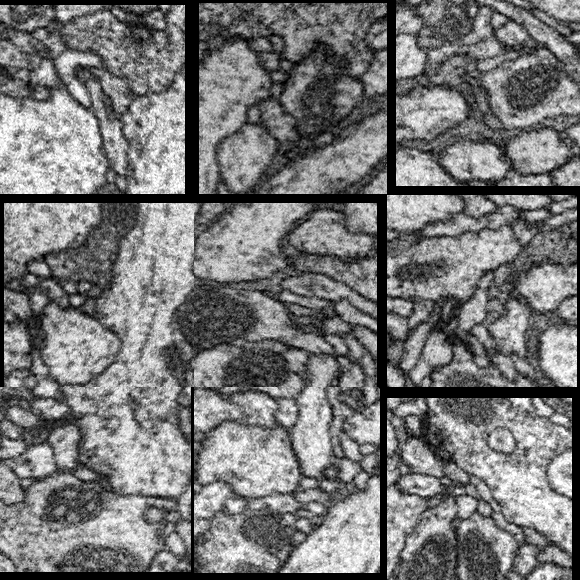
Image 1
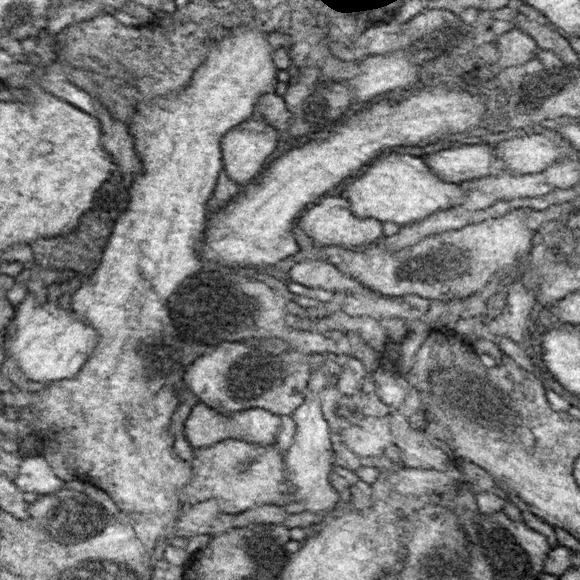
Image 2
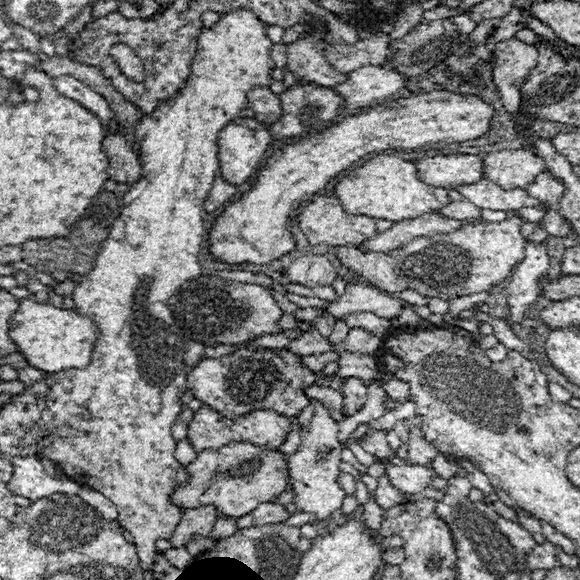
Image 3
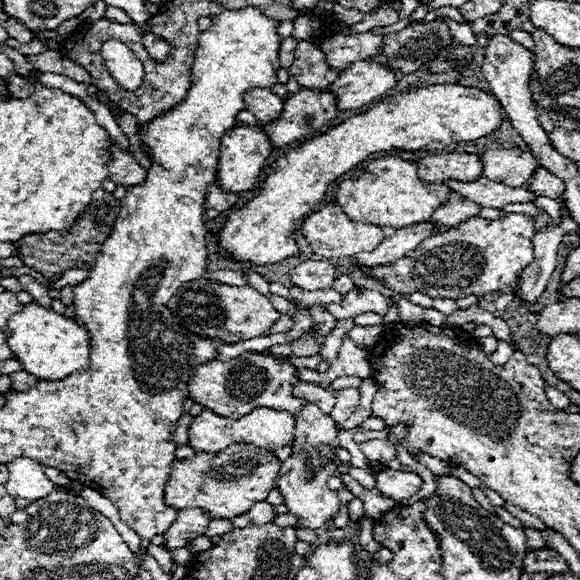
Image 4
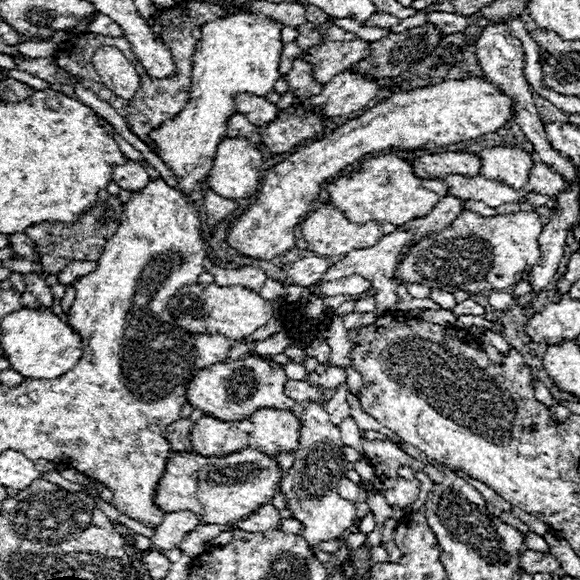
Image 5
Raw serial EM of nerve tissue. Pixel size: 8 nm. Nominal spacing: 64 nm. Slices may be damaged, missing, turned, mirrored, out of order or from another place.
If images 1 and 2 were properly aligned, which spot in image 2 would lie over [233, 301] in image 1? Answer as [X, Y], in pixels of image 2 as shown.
[243, 292]

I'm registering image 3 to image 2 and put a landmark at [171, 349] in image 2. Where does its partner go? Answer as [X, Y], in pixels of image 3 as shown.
[175, 348]

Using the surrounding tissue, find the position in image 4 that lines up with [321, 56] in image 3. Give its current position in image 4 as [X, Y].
[325, 51]

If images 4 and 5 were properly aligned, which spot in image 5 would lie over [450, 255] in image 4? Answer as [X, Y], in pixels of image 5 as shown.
[450, 253]

